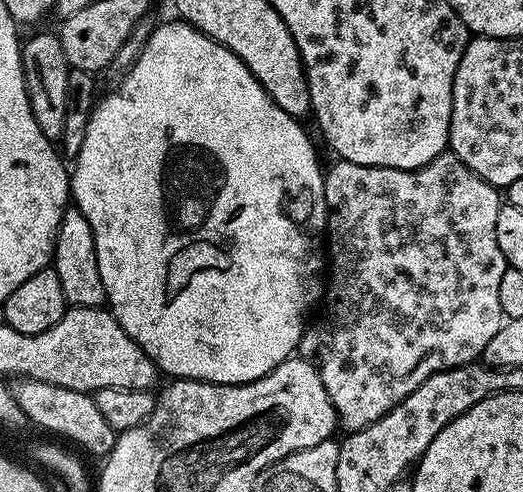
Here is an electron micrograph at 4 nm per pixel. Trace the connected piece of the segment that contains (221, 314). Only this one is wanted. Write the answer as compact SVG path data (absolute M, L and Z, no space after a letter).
M160 21L149 36L144 50L130 71L122 76L120 86L100 97L91 109L83 141L78 143L75 170L69 174L69 194L74 209L89 220L97 248L101 284L105 284L106 305L121 328L153 360L160 375L168 379L188 378L194 382L212 382L236 386L257 380L277 364L292 357L303 340L303 314L307 314L325 294L325 204L324 167L319 167L315 146L302 130L300 119L289 116L265 92L265 88L249 72L249 68L229 48L205 36L188 22Z

